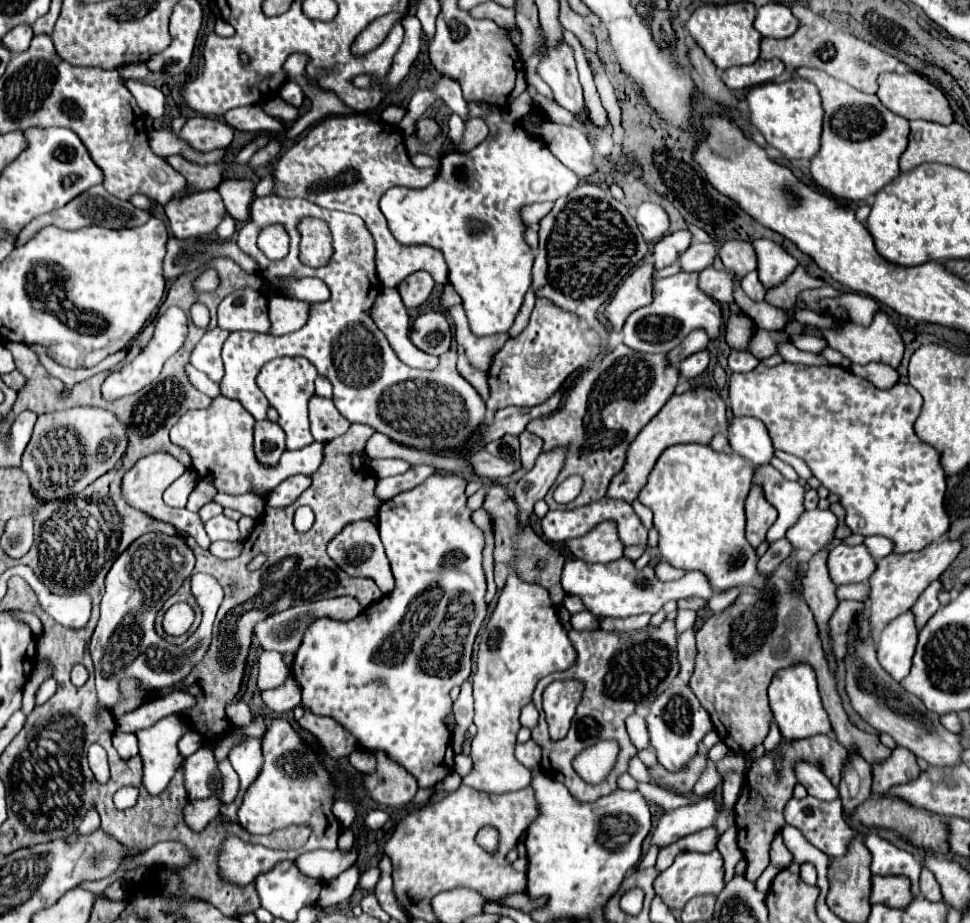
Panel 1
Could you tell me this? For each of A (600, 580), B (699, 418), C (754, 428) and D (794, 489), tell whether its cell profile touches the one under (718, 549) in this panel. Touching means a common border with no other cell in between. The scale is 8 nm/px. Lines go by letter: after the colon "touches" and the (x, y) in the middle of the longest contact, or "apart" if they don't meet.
A: touches (702, 575)
B: touches (661, 454)
C: touches (744, 459)
D: touches (753, 475)

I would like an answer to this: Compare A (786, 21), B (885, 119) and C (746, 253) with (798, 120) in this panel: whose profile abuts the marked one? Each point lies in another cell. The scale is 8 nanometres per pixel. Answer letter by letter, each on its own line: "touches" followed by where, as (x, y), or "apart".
A: apart
B: touches (821, 106)
C: apart

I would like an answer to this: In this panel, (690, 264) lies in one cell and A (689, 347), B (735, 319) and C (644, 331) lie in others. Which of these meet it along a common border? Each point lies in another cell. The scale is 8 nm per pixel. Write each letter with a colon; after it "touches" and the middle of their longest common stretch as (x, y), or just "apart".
A: apart
B: apart
C: touches (689, 271)

